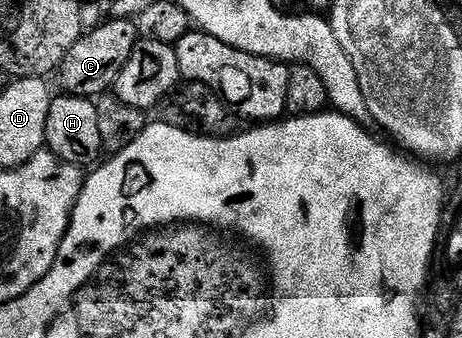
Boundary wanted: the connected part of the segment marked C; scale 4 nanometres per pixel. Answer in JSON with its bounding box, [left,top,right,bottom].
[59,19,139,99]

